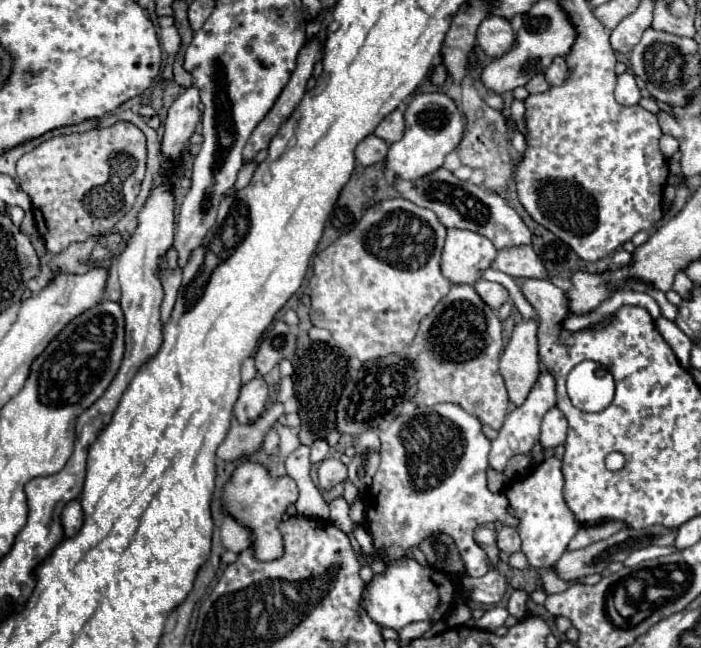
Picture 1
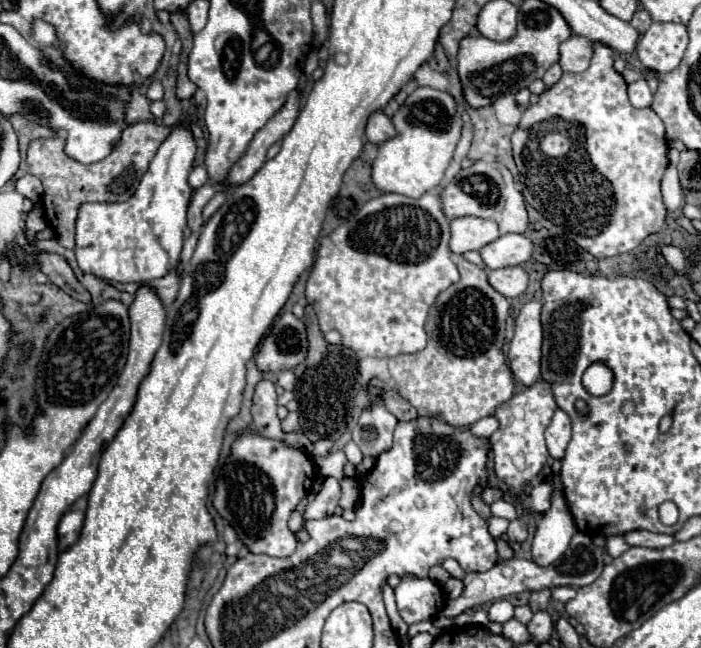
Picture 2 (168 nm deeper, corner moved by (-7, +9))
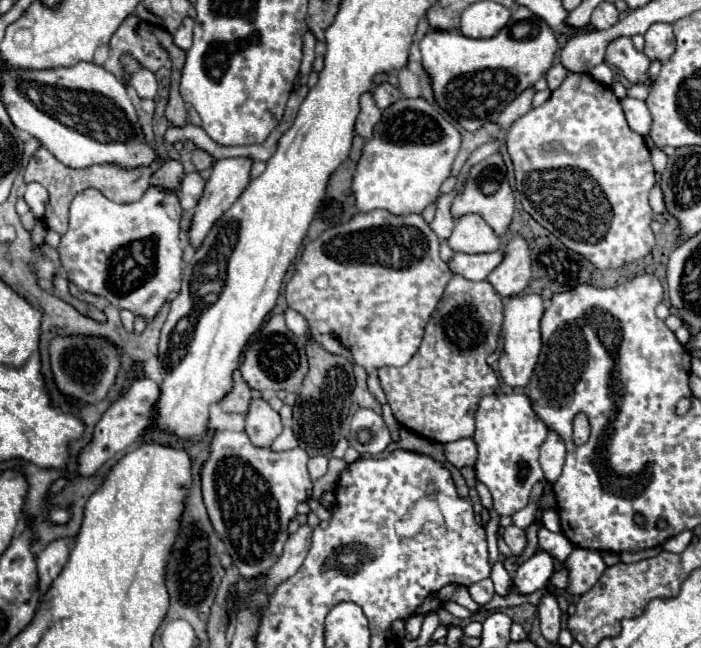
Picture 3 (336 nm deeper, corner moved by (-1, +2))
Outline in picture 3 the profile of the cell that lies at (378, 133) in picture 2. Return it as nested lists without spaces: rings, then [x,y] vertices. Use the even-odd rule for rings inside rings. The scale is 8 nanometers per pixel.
[[[364,93],[360,97],[360,115],[356,119],[356,133],[364,139],[370,139],[372,129],[380,121],[380,117],[382,117],[382,111],[376,107],[372,93]]]

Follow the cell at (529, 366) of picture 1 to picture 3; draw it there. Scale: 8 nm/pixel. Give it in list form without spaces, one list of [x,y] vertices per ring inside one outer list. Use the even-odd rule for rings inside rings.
[[[520,293],[504,301],[504,321],[500,329],[502,357],[500,357],[500,375],[508,387],[526,387],[530,375],[536,367],[542,339],[540,339],[540,319],[544,315],[544,303],[538,293]]]

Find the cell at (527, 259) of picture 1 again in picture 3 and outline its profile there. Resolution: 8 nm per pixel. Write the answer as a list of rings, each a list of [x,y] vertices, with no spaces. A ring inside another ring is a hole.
[[[494,251],[494,253],[480,253],[480,255],[466,255],[466,253],[454,253],[454,257],[450,259],[448,267],[450,273],[462,275],[470,281],[484,281],[490,271],[494,271],[502,261],[502,253]]]

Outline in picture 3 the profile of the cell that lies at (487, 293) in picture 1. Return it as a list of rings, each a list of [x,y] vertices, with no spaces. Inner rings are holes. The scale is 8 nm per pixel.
[[[512,235],[502,253],[504,259],[496,267],[496,271],[488,275],[488,283],[502,297],[520,295],[532,275],[532,249],[522,235]]]

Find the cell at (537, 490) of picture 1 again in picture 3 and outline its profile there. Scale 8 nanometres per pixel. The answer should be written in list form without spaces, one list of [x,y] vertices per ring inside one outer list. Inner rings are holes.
[[[538,551],[534,557],[524,561],[518,571],[514,573],[514,589],[518,595],[532,595],[548,585],[548,579],[552,577],[554,565],[552,555],[546,551]]]

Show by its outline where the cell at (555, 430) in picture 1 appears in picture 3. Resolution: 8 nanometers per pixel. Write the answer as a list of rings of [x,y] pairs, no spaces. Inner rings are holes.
[[[550,431],[542,449],[540,449],[540,465],[542,465],[544,477],[548,483],[554,483],[560,477],[564,459],[566,459],[566,445],[560,439],[560,435]]]

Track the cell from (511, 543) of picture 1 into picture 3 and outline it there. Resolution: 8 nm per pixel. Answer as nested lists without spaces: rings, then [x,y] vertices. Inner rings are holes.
[[[510,525],[504,529],[504,541],[508,543],[512,555],[520,555],[526,547],[526,531],[516,525]]]

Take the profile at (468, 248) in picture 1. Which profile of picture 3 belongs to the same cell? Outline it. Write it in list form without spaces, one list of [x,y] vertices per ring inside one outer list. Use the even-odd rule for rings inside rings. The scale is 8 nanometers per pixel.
[[[480,215],[458,217],[448,243],[458,253],[492,253],[500,249],[500,237]]]

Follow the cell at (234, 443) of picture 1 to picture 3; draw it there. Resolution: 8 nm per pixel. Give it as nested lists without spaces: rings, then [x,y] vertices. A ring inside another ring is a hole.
[[[238,369],[232,373],[232,381],[234,381],[234,385],[232,385],[232,389],[228,391],[228,395],[220,401],[220,405],[222,405],[224,411],[246,413],[246,411],[248,411],[248,405],[250,405],[250,399],[252,399],[252,391],[250,391],[250,387],[242,381]]]

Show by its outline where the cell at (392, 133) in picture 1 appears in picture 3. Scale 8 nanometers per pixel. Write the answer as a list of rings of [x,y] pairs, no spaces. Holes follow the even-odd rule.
[[[380,83],[372,91],[372,95],[374,95],[374,101],[380,109],[386,109],[386,107],[390,107],[392,103],[396,103],[400,99],[400,91],[396,87],[392,87],[390,83]]]

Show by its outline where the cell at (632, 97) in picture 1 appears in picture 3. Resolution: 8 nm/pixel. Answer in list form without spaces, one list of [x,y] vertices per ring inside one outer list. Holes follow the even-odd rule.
[[[626,97],[626,99],[620,101],[620,105],[622,105],[622,111],[624,111],[624,115],[626,115],[626,121],[628,121],[630,129],[632,129],[634,133],[642,135],[644,141],[646,141],[646,145],[648,145],[650,149],[654,149],[654,143],[652,143],[652,139],[650,139],[652,117],[650,117],[650,111],[648,111],[646,103],[640,101],[640,99]]]

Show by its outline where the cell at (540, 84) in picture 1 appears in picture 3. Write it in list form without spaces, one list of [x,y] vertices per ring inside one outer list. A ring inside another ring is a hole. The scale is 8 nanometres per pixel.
[[[554,63],[552,67],[550,67],[550,71],[546,73],[546,81],[548,81],[548,87],[550,87],[550,91],[554,91],[554,89],[558,89],[560,87],[560,83],[564,81],[564,77],[566,75],[570,75],[570,71],[562,65],[562,63]]]

